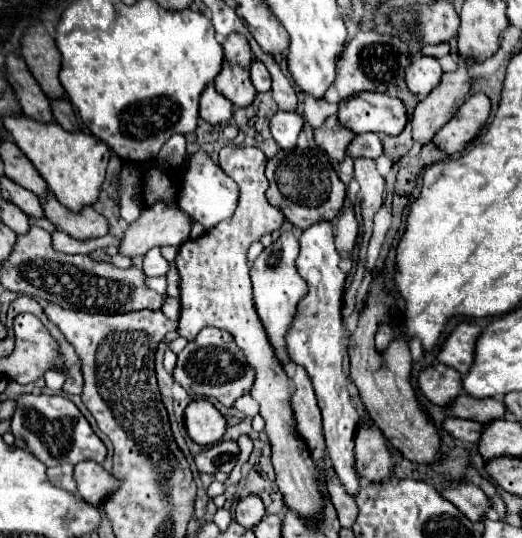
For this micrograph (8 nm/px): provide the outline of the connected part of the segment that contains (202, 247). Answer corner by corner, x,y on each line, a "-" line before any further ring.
247,146
221,148
219,166
227,172
227,176
231,176
237,182
239,204
229,220
219,222
203,236
187,240
179,246
175,258
181,276
181,316
177,332
187,340
193,340
205,326
231,332
235,344
241,348
241,352
245,352
247,362
255,370
255,384
251,388
251,396
259,402
259,414
265,420
265,434
269,438
273,452
277,486
283,494
285,506
289,506
307,520
315,520
323,512
323,498
317,488
319,470
309,454
305,440
297,434
293,410
289,404
293,384
289,386
289,378
281,370
267,336
261,336
265,334
265,328
261,326
251,296
247,250
263,234
279,230
285,222
285,216
279,212
279,208
271,206
265,198
267,190
265,164
267,158
259,148
247,148

